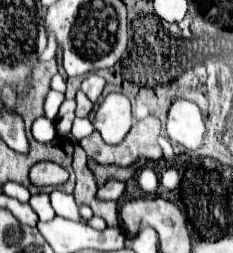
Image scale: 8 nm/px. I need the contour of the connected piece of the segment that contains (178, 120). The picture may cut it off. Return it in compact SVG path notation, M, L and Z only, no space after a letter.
M179 99L171 105L167 117L167 137L173 143L179 143L187 149L199 149L205 137L203 115L197 113L197 105L193 101Z

